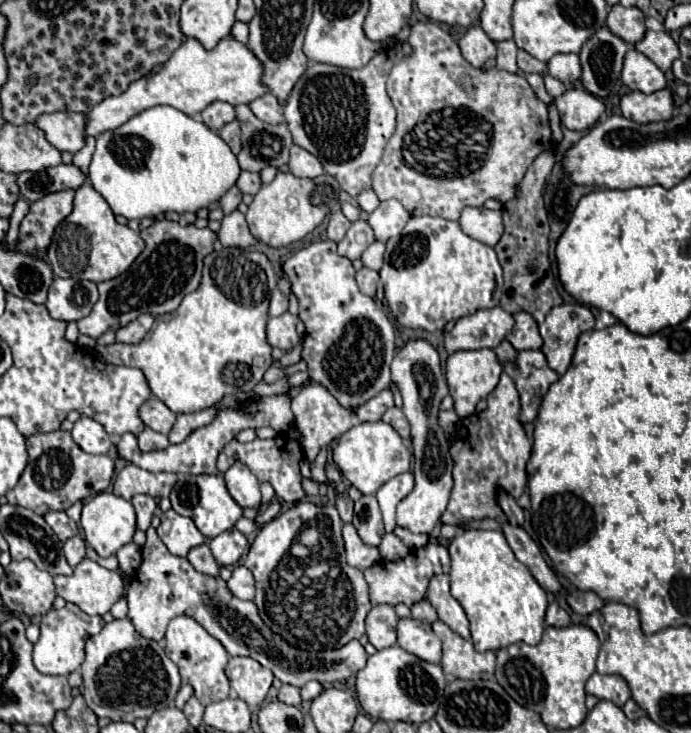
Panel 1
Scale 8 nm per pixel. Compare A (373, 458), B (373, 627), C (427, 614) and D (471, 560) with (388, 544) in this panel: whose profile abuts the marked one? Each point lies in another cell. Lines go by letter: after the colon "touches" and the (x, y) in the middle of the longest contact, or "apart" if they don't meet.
A: apart
B: apart
C: apart
D: apart

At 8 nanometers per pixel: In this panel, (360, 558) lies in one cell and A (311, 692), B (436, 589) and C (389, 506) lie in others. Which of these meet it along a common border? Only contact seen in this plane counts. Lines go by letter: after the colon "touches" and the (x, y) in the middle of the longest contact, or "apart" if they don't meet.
A: apart
B: apart
C: apart

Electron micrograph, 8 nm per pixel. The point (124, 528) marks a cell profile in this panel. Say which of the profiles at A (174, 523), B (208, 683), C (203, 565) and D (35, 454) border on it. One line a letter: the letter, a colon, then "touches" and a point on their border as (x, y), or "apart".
A: apart
B: apart
C: apart
D: touches (96, 493)

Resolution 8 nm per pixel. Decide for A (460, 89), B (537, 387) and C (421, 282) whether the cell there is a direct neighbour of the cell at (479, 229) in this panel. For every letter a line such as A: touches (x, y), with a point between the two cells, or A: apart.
A: touches (468, 206)
B: apart
C: touches (473, 237)

